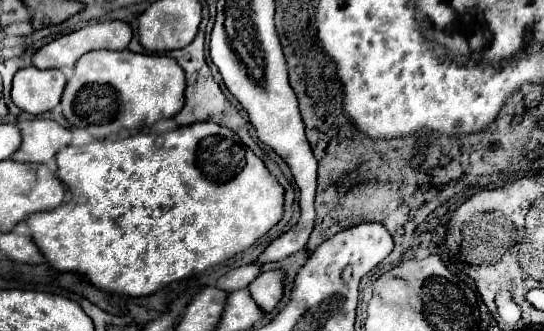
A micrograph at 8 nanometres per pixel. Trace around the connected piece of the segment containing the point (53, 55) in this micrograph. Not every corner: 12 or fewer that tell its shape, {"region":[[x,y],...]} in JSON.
{"region":[[121,20],[55,38],[33,66],[73,68],[91,50],[125,50],[133,30]]}

